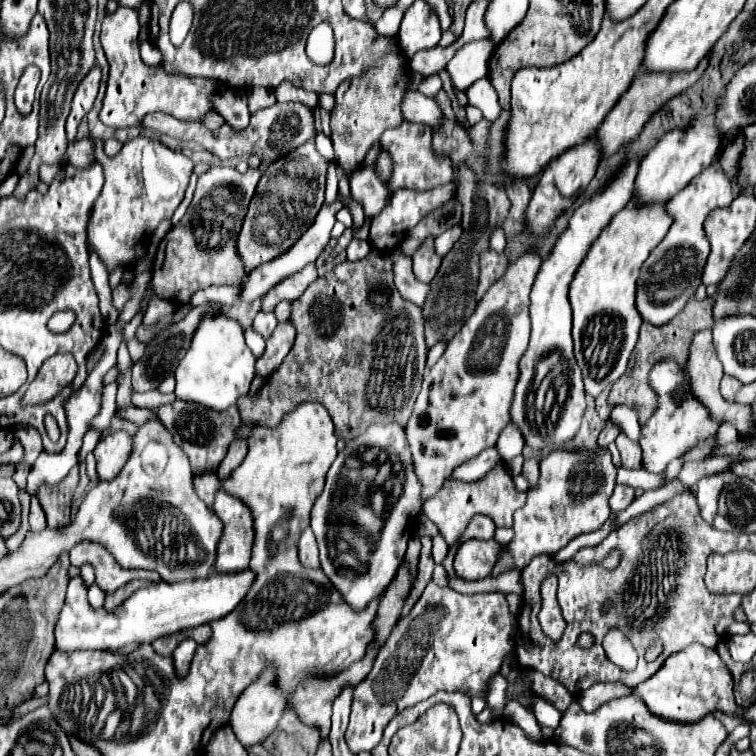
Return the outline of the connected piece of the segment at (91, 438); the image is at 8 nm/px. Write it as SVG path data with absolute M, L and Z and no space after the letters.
M89 430L85 434L79 455L79 465L85 462L87 454L96 447L96 444L98 443L98 440L100 440L101 436L102 431L99 430Z

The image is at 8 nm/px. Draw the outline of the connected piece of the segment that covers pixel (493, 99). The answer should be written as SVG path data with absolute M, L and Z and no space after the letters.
M488 78L476 80L476 82L466 90L466 94L468 94L468 102L470 102L472 106L480 108L486 120L494 120L494 116L500 114L500 104L498 104L496 90L494 90L494 86L490 84Z

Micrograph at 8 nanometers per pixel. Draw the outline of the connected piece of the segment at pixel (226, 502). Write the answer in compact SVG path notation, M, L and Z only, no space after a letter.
M218 492L214 512L224 524L224 532L218 542L214 570L220 574L246 570L254 540L254 522L250 508L242 500Z

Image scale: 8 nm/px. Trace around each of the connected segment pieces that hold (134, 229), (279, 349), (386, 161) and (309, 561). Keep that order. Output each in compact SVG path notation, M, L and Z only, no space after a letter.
M146 136L128 140L114 158L106 156L102 139L92 137L92 140L95 158L104 168L106 182L90 216L88 244L106 262L108 270L112 270L116 264L130 266L136 256L146 252L156 226L162 220L172 218L174 210L184 198L194 164L188 156L174 152L162 142Z
M290 322L276 326L274 334L266 340L264 354L256 362L256 372L260 376L270 376L282 364L282 360L286 358L286 354L294 344L294 336L296 336L296 330Z
M382 150L382 152L380 152L380 156L378 156L376 172L380 174L380 178L382 178L382 180L388 180L388 178L390 178L390 174L392 174L392 158L390 158L390 154L388 154L386 150Z
M306 528L302 532L302 538L298 542L298 554L300 554L300 562L306 568L320 568L320 562L318 562L318 544L316 544L316 538L314 538L310 528Z

